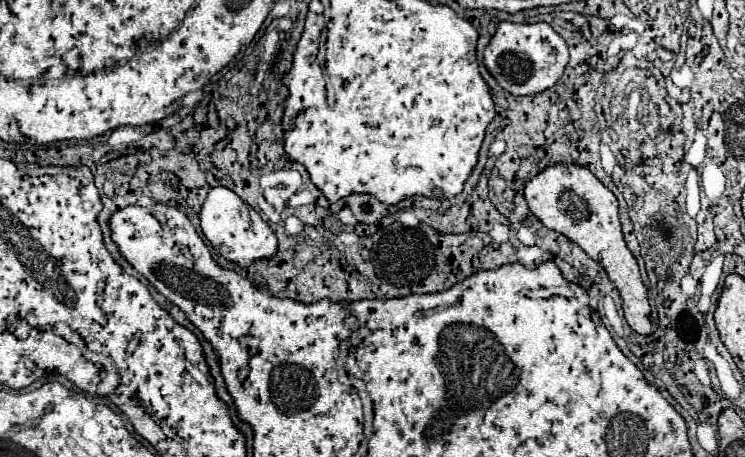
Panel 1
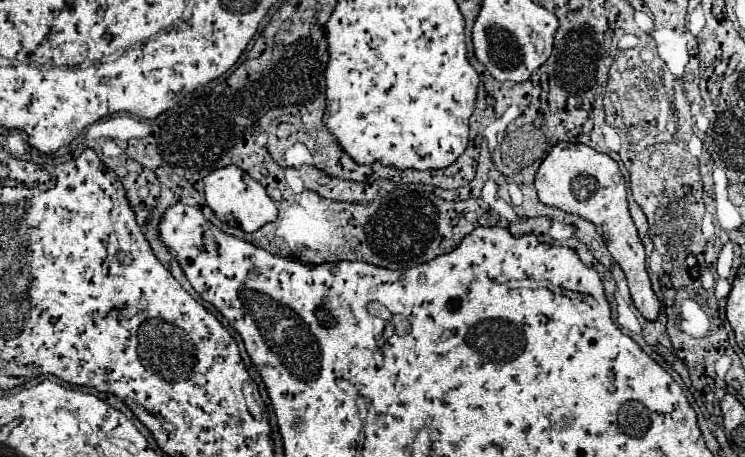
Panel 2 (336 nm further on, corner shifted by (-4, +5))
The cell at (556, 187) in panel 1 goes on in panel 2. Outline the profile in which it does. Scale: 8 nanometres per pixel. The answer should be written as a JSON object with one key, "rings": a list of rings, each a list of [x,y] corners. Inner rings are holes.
{"rings":[[[559,142],[541,162],[535,174],[535,188],[543,204],[587,218],[589,222],[597,226],[599,234],[607,242],[611,256],[615,258],[615,262],[621,266],[621,270],[627,276],[635,308],[647,320],[655,320],[659,316],[659,300],[651,288],[649,274],[645,268],[645,248],[637,236],[637,228],[627,210],[625,178],[619,170],[619,164],[611,156],[601,154],[593,150],[591,146],[585,146],[579,142],[577,144]]]}

